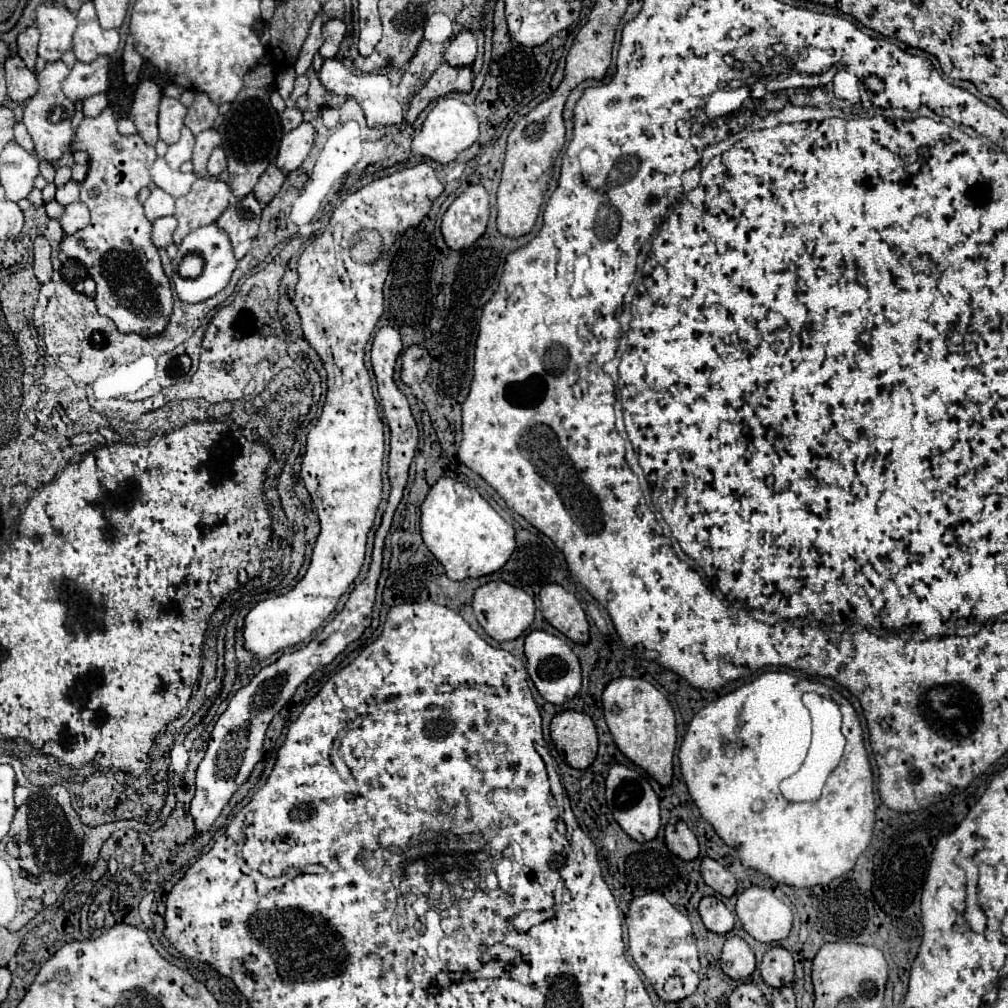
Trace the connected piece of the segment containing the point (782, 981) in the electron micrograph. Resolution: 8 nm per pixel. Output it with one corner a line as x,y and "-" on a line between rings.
773,947
763,955
761,961
761,977
765,981
765,985
773,987
773,989
781,989
791,985
793,981
793,973
795,973
795,965
793,965
793,957
787,949
783,947

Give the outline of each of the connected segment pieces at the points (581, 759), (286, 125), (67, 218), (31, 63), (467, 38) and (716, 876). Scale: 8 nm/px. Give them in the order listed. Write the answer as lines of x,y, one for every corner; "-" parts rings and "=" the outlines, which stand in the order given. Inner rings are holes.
563,711
555,715
551,721
551,739
575,769
587,769
597,757
597,731
585,713
=
287,107
281,115
281,123
283,123
283,129
285,131
291,131
295,129
299,123
303,121
303,113
297,109
297,107
=
75,201
65,207
65,213
61,217
63,233
75,233
77,229
87,227
87,223
89,223
89,209
85,203
=
35,27
25,29
19,37
17,37
17,45
19,51
17,55
25,61
25,65
35,71
35,59
37,59
37,41
39,41
39,31
=
461,29
449,43
447,43
447,49
443,53
445,61
451,65
451,67
469,67
473,61
475,61
475,55
477,55
477,43
475,43
475,37
471,31
465,31
=
703,859
703,863
701,863
701,875
703,875
703,881
709,887
713,887
719,895
723,895
723,897
735,895
735,891
737,891
735,877
723,865
719,865
717,861

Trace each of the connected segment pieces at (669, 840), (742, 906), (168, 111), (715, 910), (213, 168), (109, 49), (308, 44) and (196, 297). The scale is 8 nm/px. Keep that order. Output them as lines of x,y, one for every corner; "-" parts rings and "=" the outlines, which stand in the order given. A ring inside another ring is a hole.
669,823
665,827
665,843
671,853
675,853
683,861
693,861
699,855
699,845
697,837
691,833
691,829
683,823
=
749,887
739,895
735,913
743,929
759,943
777,943
785,939
793,925
791,909
761,887
=
163,97
159,105
159,139
163,139
167,145
177,143
181,137
185,115
187,109
179,103
179,99
=
703,897
699,903
699,915
705,927
713,933
729,933
733,929
733,913
717,897
=
215,147
211,157
209,157
209,163
207,163
207,171
211,175
221,175
223,171
227,171
227,157
225,157
225,151
221,147
=
83,3
77,13
77,31
73,37
73,53
77,61
91,63
99,55
113,55
119,47
117,29
101,29
93,3
=
321,11
321,13
315,17
315,21
313,21
313,25
311,25
311,29
309,29
309,37
305,39
303,49
301,49
301,55
299,55
297,63
295,63
295,73
297,73
297,75
305,75
305,71
309,69
309,65
311,65
311,61
313,61
313,55
315,55
315,53
319,51
319,47
323,45
323,35
321,35
323,19
325,19
325,15
323,15
323,11
=
211,223
211,225
205,225
205,227
199,227
199,229
191,231
183,239
183,243
179,245
179,253
177,253
177,257
171,263
173,263
175,291
177,291
179,299
185,301
185,303
201,303
201,301
217,295
219,291
223,291
227,287
229,279
231,279
231,273
237,267
237,259
233,255
231,241
229,241
227,233
217,223
-
187,255
199,255
203,259
203,269
201,269
199,277
183,277
183,275
179,275
179,265
183,263
183,259

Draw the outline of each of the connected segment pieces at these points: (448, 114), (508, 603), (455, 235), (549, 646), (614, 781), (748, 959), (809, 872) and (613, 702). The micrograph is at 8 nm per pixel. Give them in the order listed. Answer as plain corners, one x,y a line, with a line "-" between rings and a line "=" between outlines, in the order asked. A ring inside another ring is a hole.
439,97
433,103
433,109
429,111
421,131
411,141
411,153
429,157
437,163
451,163
461,151
471,147
477,141
477,137
479,137
479,121
477,121
473,107
465,105
463,101
451,99
451,97
=
491,581
491,583
481,585
473,597
473,611
475,611
479,625
485,629
485,633
499,643
517,639
531,627
535,619
533,599
523,589
517,589
505,581
=
471,185
463,191
443,215
441,231
445,243
459,251
471,247
487,227
489,221
489,195
481,185
=
531,631
525,637
525,657
527,657
527,673
545,701
553,705
563,705
575,697
582,684
582,671
577,655
563,639
545,631
=
613,765
607,775
607,807
611,809
615,821
621,825
621,829
637,843
653,841
657,837
659,827
661,827
659,799
657,799
653,787
649,785
649,781
641,773
633,771
625,765
=
737,935
729,937
723,945
721,969
731,979
745,979
755,971
755,955
753,949
=
769,670
737,691
709,703
691,719
679,749
679,763
689,795
699,807
701,817
713,825
725,845
739,853
745,867
765,873
777,883
785,883
789,887
827,885
851,871
871,841
875,827
875,797
873,771
863,743
863,729
853,705
839,691
819,681
-
839,707
843,713
843,725
-
837,765
839,771
831,775
-
783,797
787,801
815,803
789,805
=
633,677
613,679
603,691
603,711
607,727
619,751
645,769
659,785
671,785
673,751
677,741
675,713
669,701
647,681

